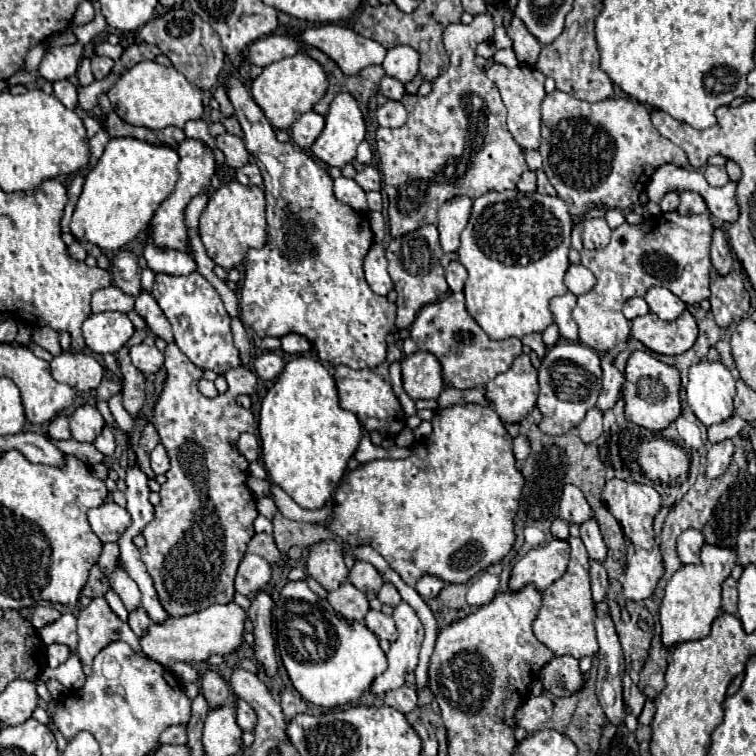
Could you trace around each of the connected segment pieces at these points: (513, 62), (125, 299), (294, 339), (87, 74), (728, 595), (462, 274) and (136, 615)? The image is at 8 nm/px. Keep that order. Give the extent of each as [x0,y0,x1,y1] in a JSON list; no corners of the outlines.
[[493,48,519,66],[91,286,135,314],[281,334,311,354],[77,58,95,86],[721,578,737,614],[447,262,467,292],[129,608,151,638]]

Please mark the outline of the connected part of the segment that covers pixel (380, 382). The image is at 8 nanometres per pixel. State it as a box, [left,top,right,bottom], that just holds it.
[335,344,405,438]

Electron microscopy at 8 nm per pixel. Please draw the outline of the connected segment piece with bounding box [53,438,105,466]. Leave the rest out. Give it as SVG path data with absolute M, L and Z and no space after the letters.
M59 440L59 442L53 442L61 452L65 452L65 454L71 454L71 456L75 456L75 458L79 458L79 460L83 460L85 464L89 464L89 466L93 466L93 464L97 464L97 462L103 462L103 454L93 446L93 444L87 444L87 442L77 442L77 440Z

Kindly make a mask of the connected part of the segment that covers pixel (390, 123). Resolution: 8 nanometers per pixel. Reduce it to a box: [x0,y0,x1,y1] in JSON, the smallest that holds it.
[377,100,407,128]

